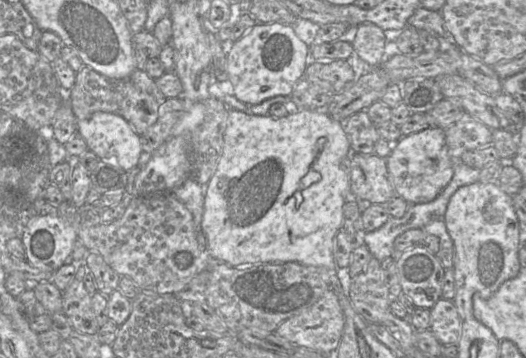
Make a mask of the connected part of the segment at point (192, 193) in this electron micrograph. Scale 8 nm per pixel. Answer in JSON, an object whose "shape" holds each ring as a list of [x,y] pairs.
{"shape":[[[187,177],[184,182],[172,191],[193,215],[195,233],[201,248],[206,248],[206,238],[201,228],[204,212],[205,194],[208,184],[200,184],[193,178]]]}

